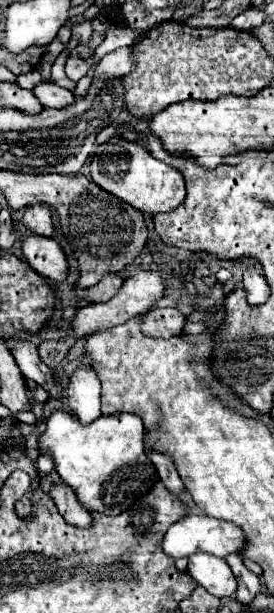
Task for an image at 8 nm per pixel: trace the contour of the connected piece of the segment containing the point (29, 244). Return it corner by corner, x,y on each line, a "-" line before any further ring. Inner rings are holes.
27,235
21,241
21,251
25,261
39,273
57,281
63,281
67,275
67,259
63,249
51,237

